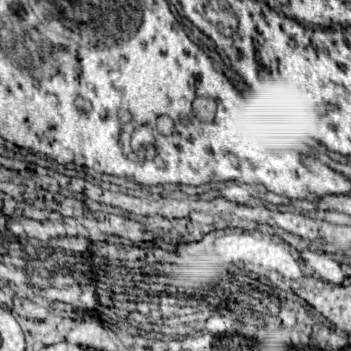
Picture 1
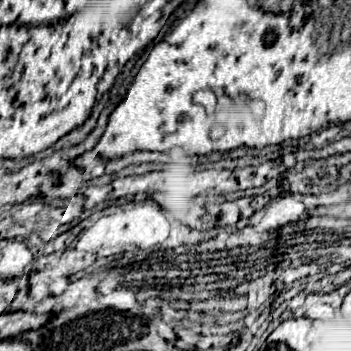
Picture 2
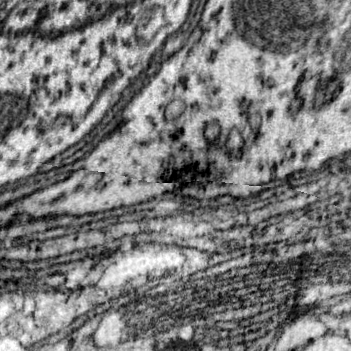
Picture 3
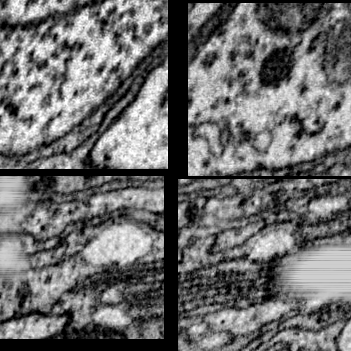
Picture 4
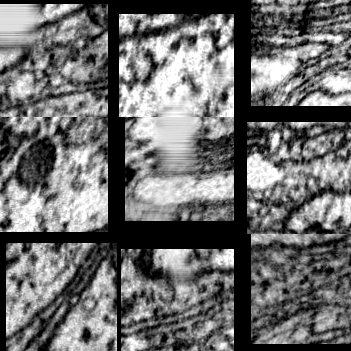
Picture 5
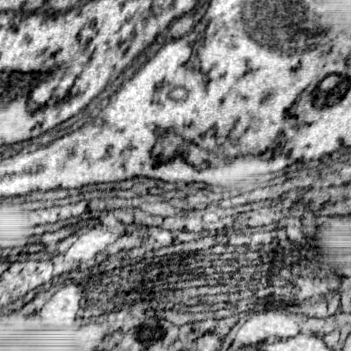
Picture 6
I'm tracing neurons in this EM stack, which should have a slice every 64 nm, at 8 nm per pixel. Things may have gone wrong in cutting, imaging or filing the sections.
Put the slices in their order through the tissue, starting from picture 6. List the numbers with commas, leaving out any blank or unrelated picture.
6, 3, 1, 2, 4, 5

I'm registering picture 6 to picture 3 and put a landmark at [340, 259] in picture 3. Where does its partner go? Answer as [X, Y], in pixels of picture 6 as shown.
[312, 256]

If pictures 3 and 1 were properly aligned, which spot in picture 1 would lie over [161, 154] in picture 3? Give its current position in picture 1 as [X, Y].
[215, 146]

